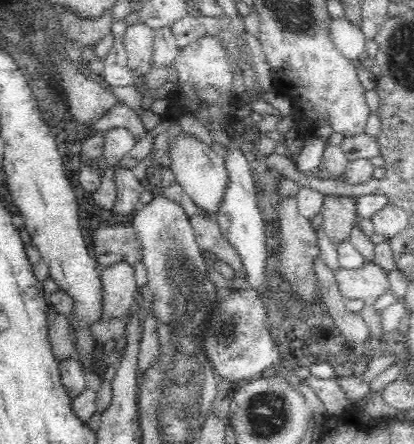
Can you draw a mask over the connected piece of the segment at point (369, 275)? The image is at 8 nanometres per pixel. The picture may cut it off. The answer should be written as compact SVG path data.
M366 263L359 269L346 269L338 266L332 270L332 277L344 301L361 300L365 304L373 304L390 288L387 272L376 263Z

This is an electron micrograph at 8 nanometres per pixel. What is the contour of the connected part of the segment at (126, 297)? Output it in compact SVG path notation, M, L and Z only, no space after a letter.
M117 262L104 267L99 275L100 281L102 281L100 322L109 322L113 318L123 320L135 301L136 281L133 265Z

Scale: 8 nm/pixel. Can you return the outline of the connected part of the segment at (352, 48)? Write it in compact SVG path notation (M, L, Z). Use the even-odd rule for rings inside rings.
M345 16L339 19L332 18L329 29L330 38L340 54L356 62L358 56L365 51L364 43L367 38L362 29Z

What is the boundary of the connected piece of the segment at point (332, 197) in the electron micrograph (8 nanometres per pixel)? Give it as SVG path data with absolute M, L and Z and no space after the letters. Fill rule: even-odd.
M322 194L322 227L333 244L348 238L355 226L357 213L354 198L343 198L339 194Z

